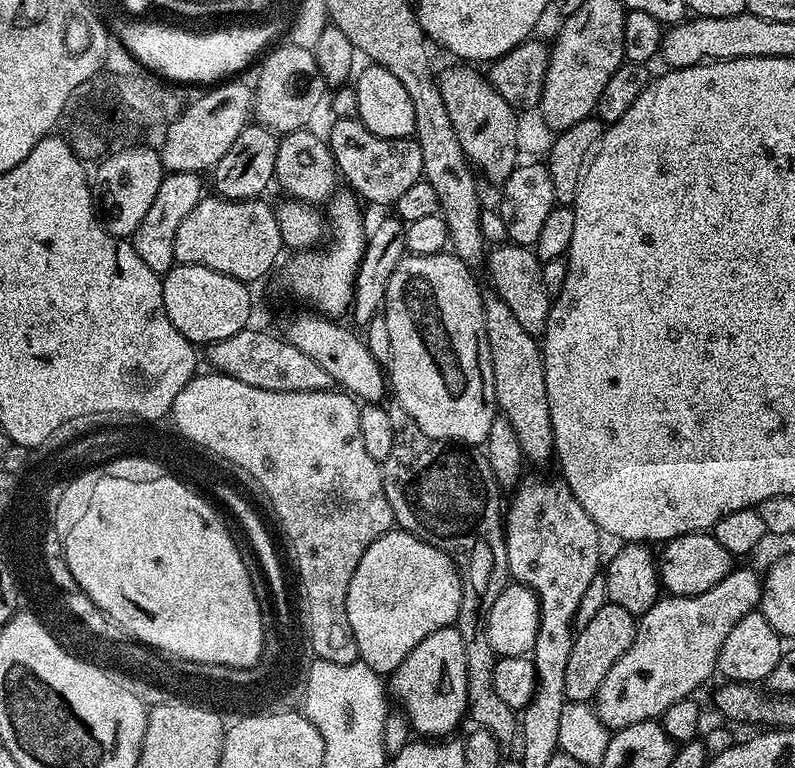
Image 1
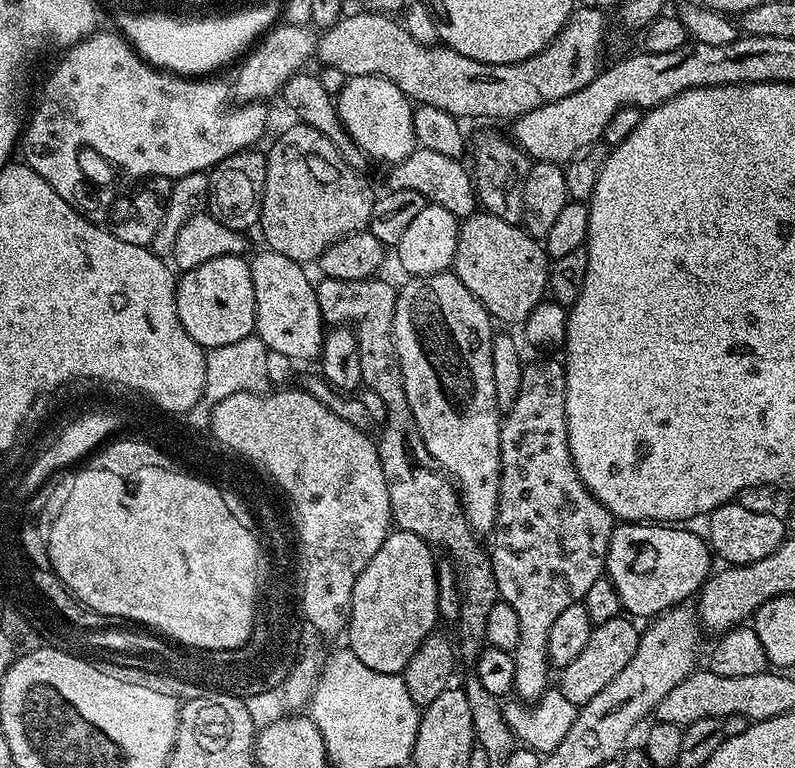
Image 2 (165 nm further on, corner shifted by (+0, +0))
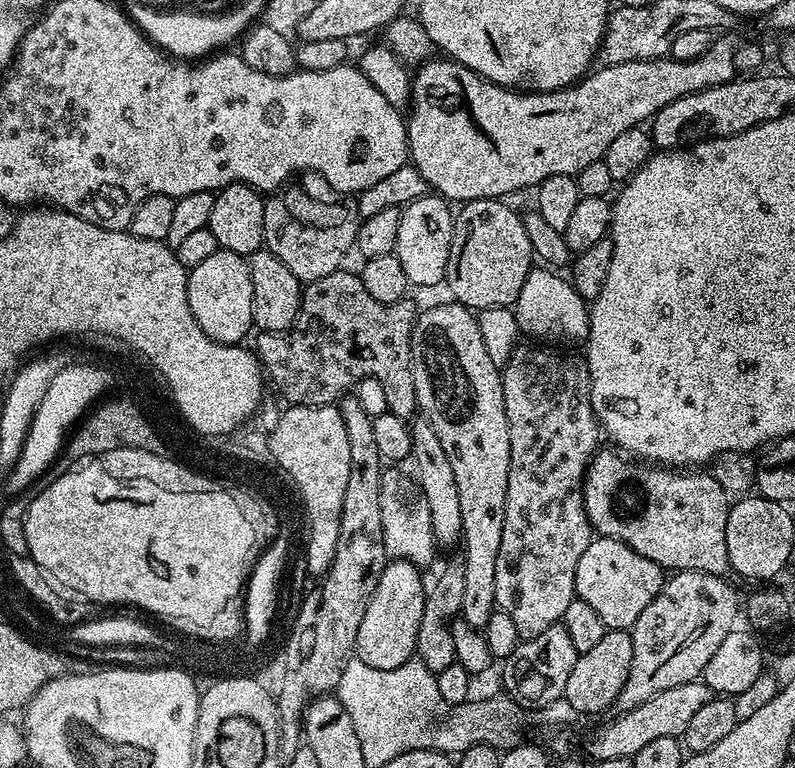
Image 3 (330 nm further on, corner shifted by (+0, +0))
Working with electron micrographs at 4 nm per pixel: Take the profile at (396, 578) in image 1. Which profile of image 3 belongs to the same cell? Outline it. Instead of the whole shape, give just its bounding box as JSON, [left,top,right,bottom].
[355,559,426,670]

